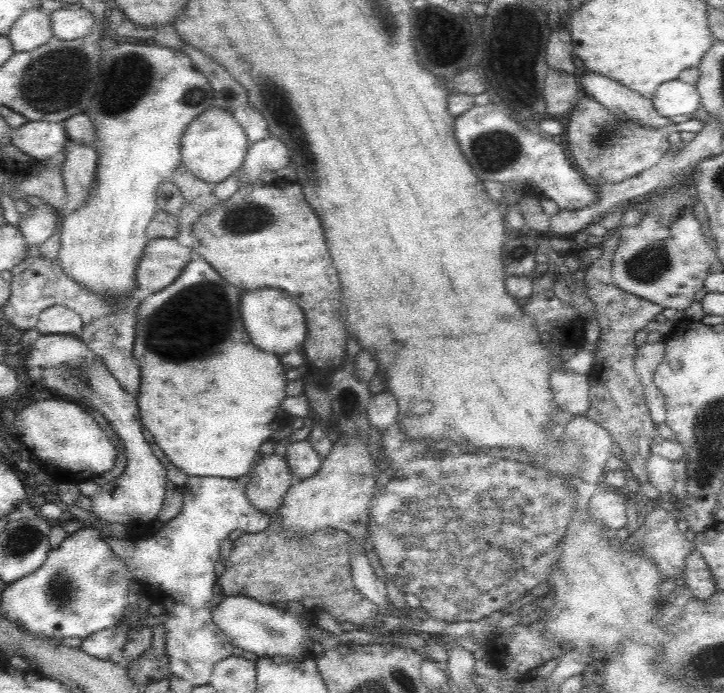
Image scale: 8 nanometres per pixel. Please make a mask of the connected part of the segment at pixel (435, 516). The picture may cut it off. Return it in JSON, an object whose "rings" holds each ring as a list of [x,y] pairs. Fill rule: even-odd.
{"rings":[[[429,453],[424,457],[408,460],[400,470],[396,470],[396,472],[391,473],[391,478],[389,482],[381,488],[380,492],[375,492],[373,499],[371,500],[371,507],[369,508],[369,522],[368,522],[368,531],[369,531],[369,549],[373,550],[380,558],[380,562],[387,574],[388,579],[394,580],[394,584],[398,587],[398,589],[404,594],[416,594],[421,602],[421,610],[425,610],[428,617],[437,618],[438,620],[444,620],[446,622],[458,622],[461,620],[474,621],[474,620],[482,620],[482,618],[486,618],[486,616],[490,616],[492,612],[500,611],[504,606],[508,606],[510,602],[516,602],[516,600],[520,600],[522,596],[524,598],[532,598],[534,594],[538,593],[542,587],[545,585],[548,575],[550,571],[553,569],[552,566],[557,563],[558,558],[558,540],[560,540],[563,536],[563,532],[566,530],[567,524],[570,522],[570,518],[572,518],[572,514],[574,514],[574,506],[576,506],[576,496],[578,496],[578,492],[576,491],[575,486],[570,486],[570,488],[566,488],[566,484],[564,484],[564,480],[562,478],[556,478],[556,476],[546,476],[546,472],[542,472],[540,468],[534,468],[534,466],[530,466],[530,464],[522,464],[522,462],[516,462],[516,460],[496,460],[496,462],[488,462],[488,458],[484,456],[484,454],[460,454],[460,456],[456,456],[456,458],[448,458],[446,453]],[[420,500],[424,502],[424,500],[428,500],[430,502],[430,506],[426,506],[424,504],[424,508],[422,506],[418,506],[420,504]]]}

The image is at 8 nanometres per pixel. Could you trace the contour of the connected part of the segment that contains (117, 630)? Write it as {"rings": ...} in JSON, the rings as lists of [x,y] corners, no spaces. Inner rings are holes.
{"rings":[[[115,625],[113,628],[90,634],[82,640],[80,648],[94,658],[109,660],[127,668],[129,660],[124,657],[126,640],[128,640],[128,627]]]}

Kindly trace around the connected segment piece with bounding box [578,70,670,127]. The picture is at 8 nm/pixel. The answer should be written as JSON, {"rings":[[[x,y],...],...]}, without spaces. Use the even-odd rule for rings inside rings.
{"rings":[[[587,70],[582,76],[578,76],[578,83],[586,96],[610,109],[622,122],[638,120],[650,127],[661,127],[670,123],[668,117],[662,116],[654,108],[652,100],[644,98],[617,80]]]}

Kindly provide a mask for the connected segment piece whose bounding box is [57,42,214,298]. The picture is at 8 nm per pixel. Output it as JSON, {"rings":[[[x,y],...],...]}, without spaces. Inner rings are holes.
{"rings":[[[120,42],[114,44],[112,48],[106,46],[104,52],[98,61],[99,75],[97,76],[97,85],[89,102],[85,113],[92,119],[95,128],[95,149],[98,155],[97,169],[95,172],[94,182],[91,184],[89,195],[86,197],[84,204],[80,208],[74,209],[69,215],[60,218],[60,225],[58,233],[61,237],[60,252],[57,260],[62,266],[62,270],[66,275],[70,276],[74,281],[78,281],[83,288],[104,296],[105,298],[122,298],[128,296],[132,292],[136,293],[137,286],[135,283],[135,270],[138,269],[138,264],[142,259],[142,254],[148,245],[148,238],[146,237],[146,229],[150,220],[154,216],[157,208],[158,188],[172,179],[174,170],[181,165],[181,140],[182,134],[186,132],[186,126],[198,118],[206,110],[210,108],[214,102],[214,93],[212,85],[202,72],[194,68],[190,59],[180,50],[174,50],[168,46],[156,46],[156,44],[130,44],[130,42]]]}

